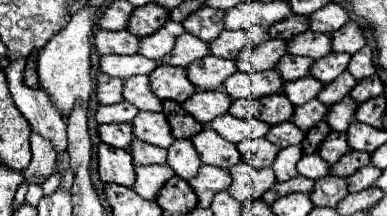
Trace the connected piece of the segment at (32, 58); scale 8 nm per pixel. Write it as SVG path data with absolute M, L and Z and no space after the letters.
M33 51L27 57L27 69L25 69L25 83L29 87L39 87L39 77L37 77L37 51Z

